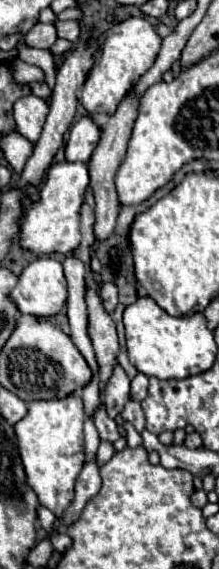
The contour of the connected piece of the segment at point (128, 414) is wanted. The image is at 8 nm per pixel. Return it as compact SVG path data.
M129 401L129 403L125 405L121 417L123 417L125 421L129 421L129 423L137 429L137 433L141 433L141 431L145 429L147 419L145 419L145 413L143 413L143 409L141 409L141 405L139 405L137 401Z

